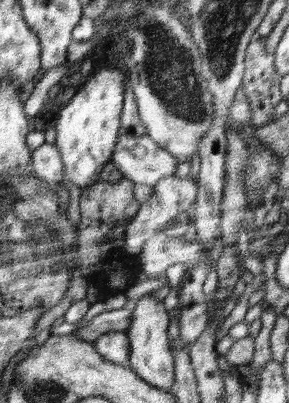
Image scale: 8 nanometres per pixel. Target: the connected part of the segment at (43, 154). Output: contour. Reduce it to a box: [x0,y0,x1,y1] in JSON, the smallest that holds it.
[31,143,63,184]

